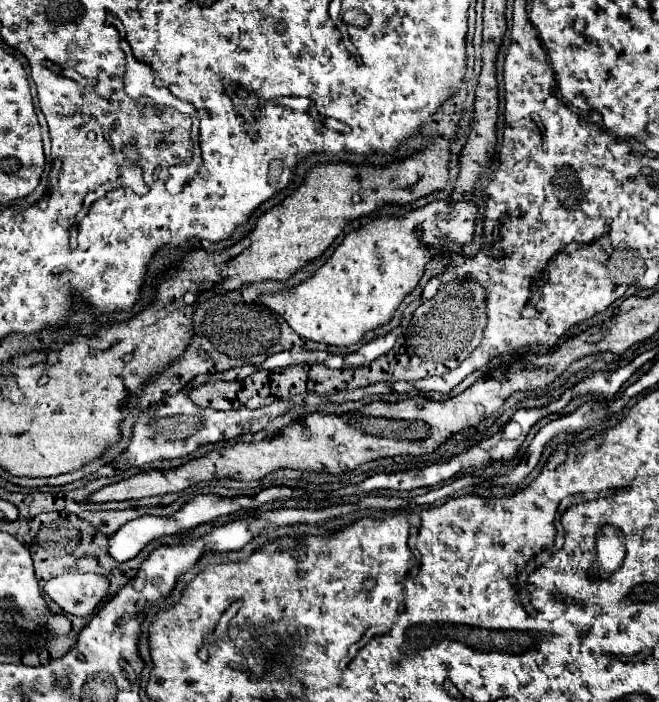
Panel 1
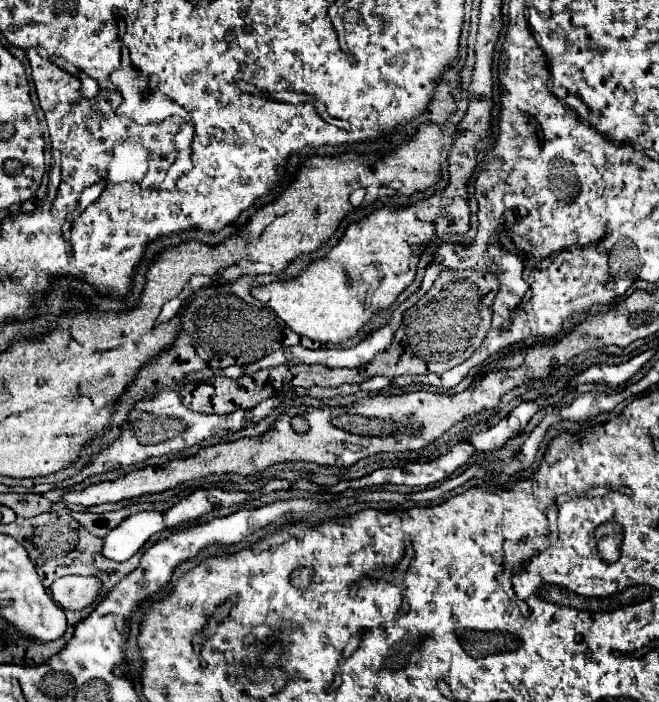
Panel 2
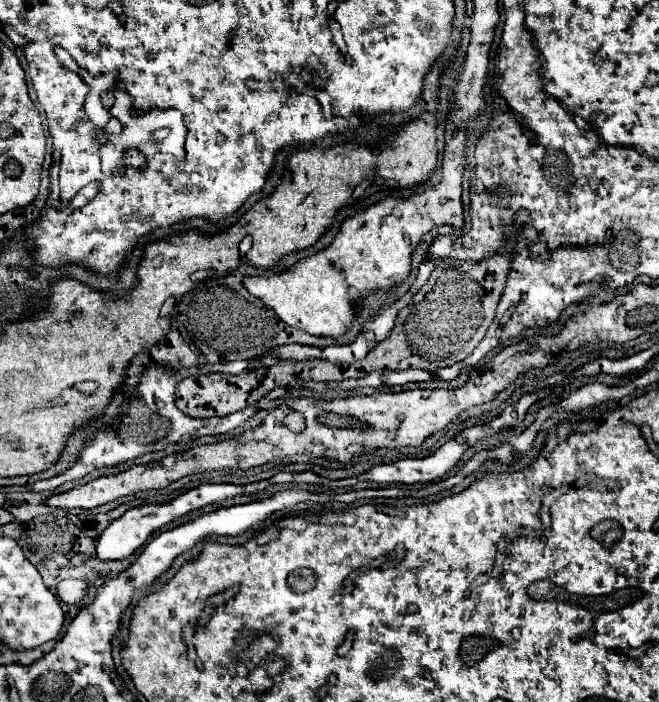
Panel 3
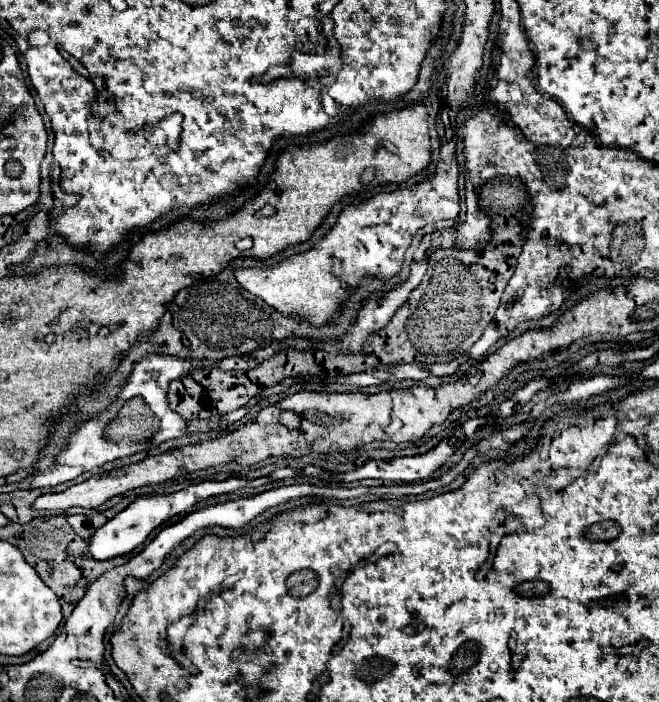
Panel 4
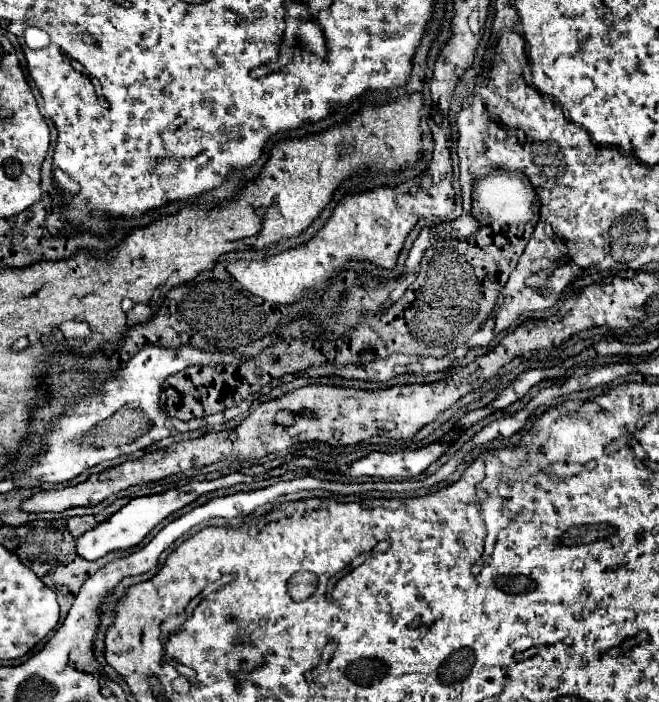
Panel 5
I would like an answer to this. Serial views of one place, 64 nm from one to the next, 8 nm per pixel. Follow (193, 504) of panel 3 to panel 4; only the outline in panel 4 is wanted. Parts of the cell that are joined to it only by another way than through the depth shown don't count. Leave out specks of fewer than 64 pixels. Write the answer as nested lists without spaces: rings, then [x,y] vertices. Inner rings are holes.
[[[228,480],[192,484],[192,486],[184,488],[184,490],[178,490],[178,492],[166,494],[166,496],[142,496],[142,498],[136,498],[128,508],[124,508],[120,514],[116,514],[112,520],[108,520],[102,528],[98,528],[94,532],[94,536],[90,536],[88,552],[90,552],[90,556],[94,560],[108,560],[108,558],[114,558],[114,556],[130,554],[132,550],[136,550],[148,538],[148,534],[154,528],[162,526],[172,516],[186,512],[196,502],[206,500],[210,496],[218,496],[218,494],[228,494]]]

